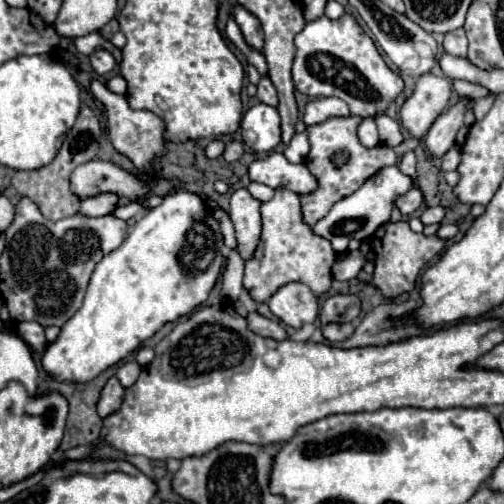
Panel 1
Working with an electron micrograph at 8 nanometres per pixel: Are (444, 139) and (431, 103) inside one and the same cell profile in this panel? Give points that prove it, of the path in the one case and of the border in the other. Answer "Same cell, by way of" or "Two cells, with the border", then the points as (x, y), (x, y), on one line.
Two cells, with the border (424, 140), (427, 131), (435, 122), (435, 119), (449, 105)

